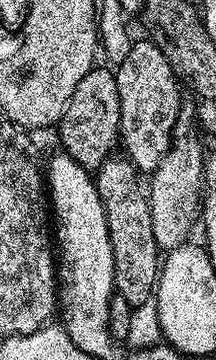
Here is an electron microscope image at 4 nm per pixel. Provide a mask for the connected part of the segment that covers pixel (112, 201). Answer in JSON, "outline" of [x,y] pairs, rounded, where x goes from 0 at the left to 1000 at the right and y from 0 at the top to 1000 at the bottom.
{"outline":[[[509,436],[477,447],[477,458],[440,478],[440,506],[458,558],[477,564],[477,592],[495,608],[495,658],[514,664],[514,714],[532,731],[532,769],[523,772],[523,806],[569,825],[602,853],[639,853],[694,839],[713,828],[727,806],[727,769],[755,728],[736,706],[736,689],[718,669],[718,636],[699,636],[699,581],[676,533],[662,528],[662,508],[644,494],[644,478],[616,461],[616,450],[593,436]]]}

